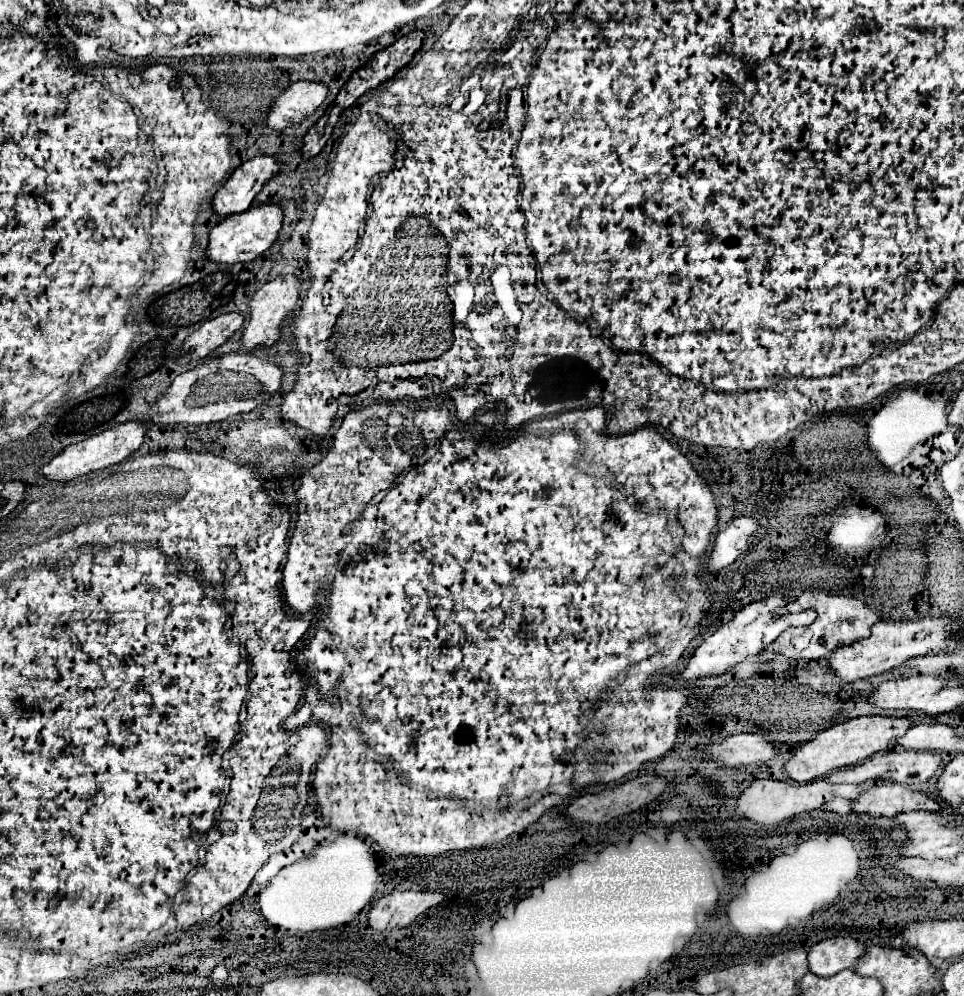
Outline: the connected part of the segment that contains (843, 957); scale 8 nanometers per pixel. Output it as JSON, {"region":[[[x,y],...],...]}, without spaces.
{"region":[[[826,938],[814,944],[808,952],[810,972],[818,976],[832,976],[840,970],[854,968],[862,952],[866,952],[866,948],[854,938]]]}

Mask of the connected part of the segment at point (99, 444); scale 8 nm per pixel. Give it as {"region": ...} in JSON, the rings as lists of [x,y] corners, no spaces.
{"region":[[[142,420],[122,422],[122,424],[108,428],[96,436],[90,436],[88,440],[82,440],[78,444],[64,448],[56,458],[52,458],[46,466],[42,466],[42,474],[48,476],[50,480],[72,480],[72,478],[84,476],[88,472],[96,472],[96,470],[108,468],[112,464],[118,464],[142,446],[146,432],[148,432],[148,422],[142,422]]]}

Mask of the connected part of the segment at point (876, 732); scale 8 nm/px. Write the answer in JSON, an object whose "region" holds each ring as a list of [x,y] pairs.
{"region":[[[860,716],[846,720],[842,724],[836,724],[824,732],[820,732],[814,740],[800,746],[796,754],[786,762],[786,772],[796,782],[810,782],[816,778],[828,776],[832,770],[848,768],[854,764],[864,762],[872,754],[886,750],[890,742],[896,742],[904,732],[912,726],[910,718],[898,718],[898,716]]]}

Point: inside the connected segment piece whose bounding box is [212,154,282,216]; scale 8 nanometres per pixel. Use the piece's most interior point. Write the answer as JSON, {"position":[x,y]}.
{"position":[236,195]}

